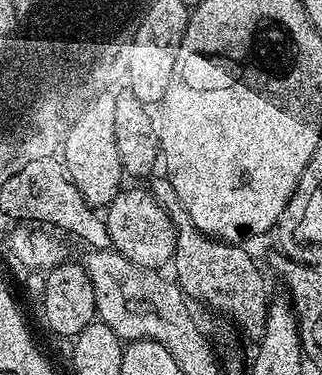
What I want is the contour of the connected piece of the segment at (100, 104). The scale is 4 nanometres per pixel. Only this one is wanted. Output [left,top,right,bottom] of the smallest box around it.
[60,94,124,209]

